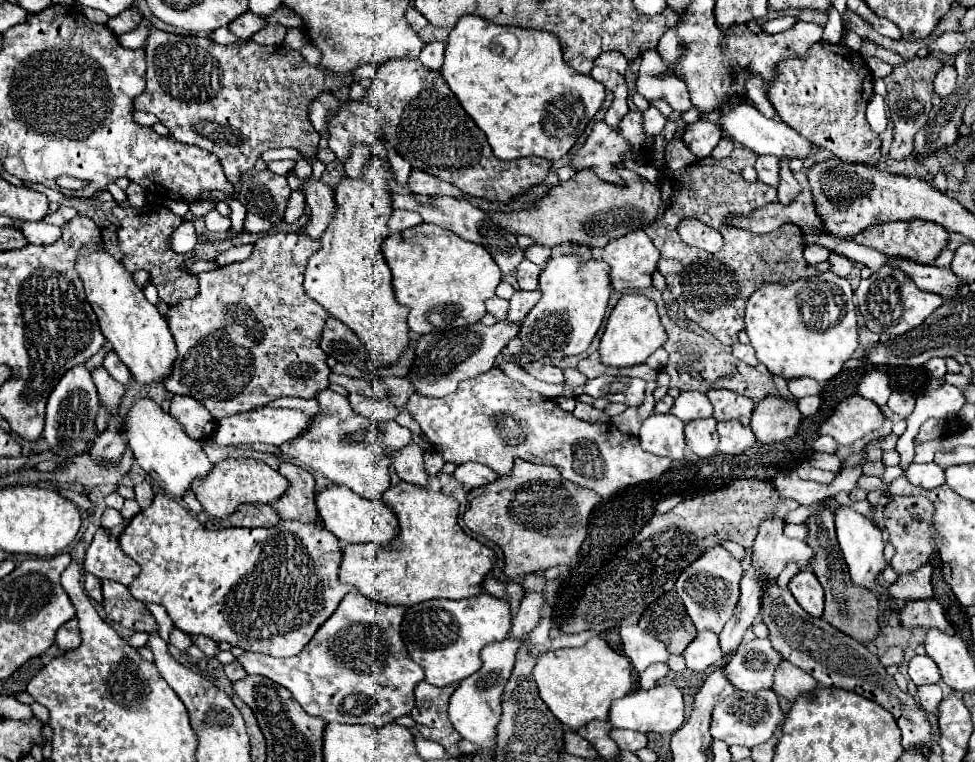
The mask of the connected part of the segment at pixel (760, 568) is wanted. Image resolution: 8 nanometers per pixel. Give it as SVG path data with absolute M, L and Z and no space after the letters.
M767 518L765 522L761 522L759 536L755 538L755 544L751 548L751 564L745 570L743 580L741 580L741 598L739 598L739 604L735 608L733 618L725 624L725 628L721 632L721 638L719 638L719 646L721 646L721 652L723 652L725 658L731 656L731 654L735 654L737 646L741 644L741 640L743 640L743 636L747 632L747 628L753 624L755 616L761 612L761 600L763 600L765 588L779 578L781 570L789 562L795 562L799 566L799 570L807 570L809 564L811 564L811 560L813 560L813 548L809 548L803 540L789 540L783 534L783 524L781 524L779 518Z

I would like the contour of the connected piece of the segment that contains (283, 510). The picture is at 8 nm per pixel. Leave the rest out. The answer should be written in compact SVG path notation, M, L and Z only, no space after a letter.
M279 460L277 472L289 480L289 490L275 502L281 520L315 522L319 514L315 508L315 478L311 472L285 460Z

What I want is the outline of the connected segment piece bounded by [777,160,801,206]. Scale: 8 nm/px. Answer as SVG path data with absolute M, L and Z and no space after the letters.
M781 160L781 184L779 184L777 192L779 192L779 202L781 202L783 206L791 204L791 202L795 200L795 196L801 192L799 182L795 180L795 176L793 176L793 172L789 170L789 166L785 164L785 160Z

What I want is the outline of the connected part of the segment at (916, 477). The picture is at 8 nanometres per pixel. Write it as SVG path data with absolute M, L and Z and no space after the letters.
M935 462L929 464L911 464L905 472L911 484L923 486L923 488L937 488L945 484L945 470L937 466Z

